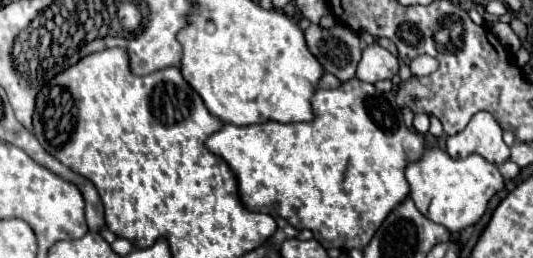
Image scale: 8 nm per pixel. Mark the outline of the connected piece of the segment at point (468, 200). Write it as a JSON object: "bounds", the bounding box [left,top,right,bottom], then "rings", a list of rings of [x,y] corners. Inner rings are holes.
{"bounds":[406,147,504,233],"rings":[[[428,147],[418,161],[410,163],[406,167],[406,179],[418,211],[430,221],[444,225],[450,233],[460,233],[474,225],[488,209],[488,201],[504,187],[500,171],[484,157],[468,155],[466,159],[452,159],[440,147]]]}

